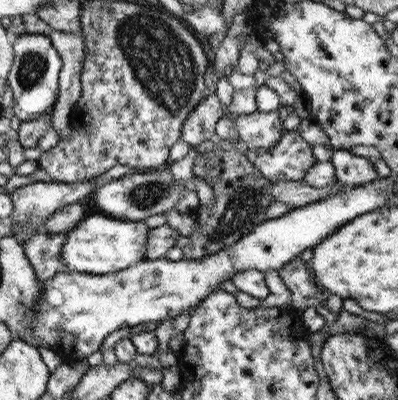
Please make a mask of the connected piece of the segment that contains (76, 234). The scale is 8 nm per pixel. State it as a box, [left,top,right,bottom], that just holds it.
[61,214,149,275]

